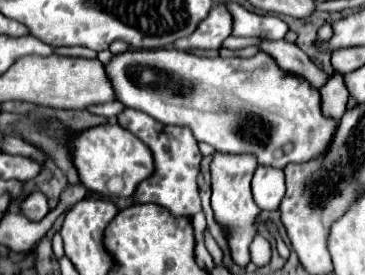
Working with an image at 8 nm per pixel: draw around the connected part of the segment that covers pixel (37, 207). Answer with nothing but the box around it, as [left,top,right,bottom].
[19,192,49,220]

